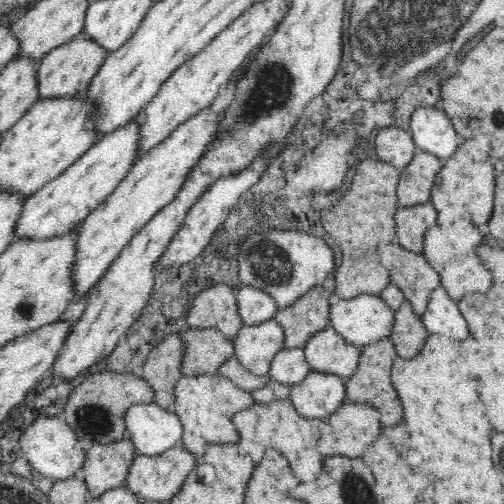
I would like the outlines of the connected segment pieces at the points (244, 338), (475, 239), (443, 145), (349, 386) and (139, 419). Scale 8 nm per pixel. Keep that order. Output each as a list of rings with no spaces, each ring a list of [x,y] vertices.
[[[274,319],[252,326],[244,325],[231,344],[242,366],[252,374],[268,375],[275,354],[284,349],[283,328]]]
[[[472,222],[430,226],[426,236],[423,236],[423,254],[432,268],[438,271],[441,286],[455,301],[475,291],[488,291],[488,286],[491,286],[491,274],[476,253],[476,248],[483,242],[484,237]]]
[[[416,103],[409,126],[416,147],[437,156],[441,160],[450,158],[458,148],[460,134],[454,130],[446,111],[437,106]]]
[[[382,338],[378,342],[362,347],[354,374],[344,380],[346,397],[354,402],[370,402],[375,409],[379,410],[382,418],[402,418],[402,404],[390,378],[391,366],[396,357],[397,354],[390,338]]]
[[[154,401],[128,407],[123,423],[139,455],[160,455],[182,441],[180,418],[172,409],[164,409]]]

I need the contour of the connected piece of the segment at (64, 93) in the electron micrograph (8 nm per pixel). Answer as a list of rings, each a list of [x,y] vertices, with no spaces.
[[[84,32],[75,35],[70,42],[50,50],[48,54],[42,56],[37,70],[41,88],[40,98],[67,97],[78,92],[86,92],[90,81],[93,81],[106,57],[108,50],[105,50],[105,47],[101,46],[92,35]]]

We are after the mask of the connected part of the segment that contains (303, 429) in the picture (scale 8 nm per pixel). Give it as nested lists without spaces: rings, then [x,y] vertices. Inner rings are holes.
[[[290,398],[274,400],[270,403],[252,404],[246,410],[242,410],[234,414],[231,422],[239,433],[240,450],[250,454],[254,458],[254,462],[258,462],[258,458],[262,458],[266,448],[276,448],[280,450],[288,462],[292,464],[292,472],[294,476],[298,476],[300,480],[312,480],[320,474],[320,470],[316,470],[314,464],[322,466],[324,458],[318,458],[318,426],[320,420],[306,419],[301,416],[294,408]]]

